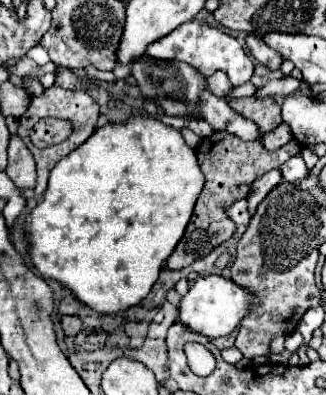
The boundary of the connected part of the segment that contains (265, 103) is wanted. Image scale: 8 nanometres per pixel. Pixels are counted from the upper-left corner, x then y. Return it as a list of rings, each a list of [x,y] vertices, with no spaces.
[[[228,96],[230,106],[242,114],[244,118],[250,118],[252,122],[256,122],[262,130],[262,134],[274,130],[280,126],[282,116],[280,116],[280,106],[272,100],[272,98],[232,98]]]

